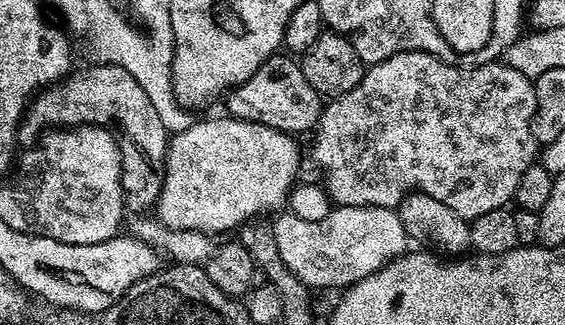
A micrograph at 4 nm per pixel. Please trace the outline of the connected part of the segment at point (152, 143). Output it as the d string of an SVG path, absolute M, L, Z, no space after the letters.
M92 63L92 68L72 71L62 80L48 84L28 103L23 119L19 121L19 136L38 138L52 126L74 126L77 124L97 124L109 126L109 131L119 141L119 153L123 159L123 199L126 207L135 214L143 214L146 208L154 209L159 202L159 195L163 189L163 169L167 158L169 133L167 127L161 123L161 114L153 110L153 102L149 102L149 94L141 90L141 82L116 64Z

